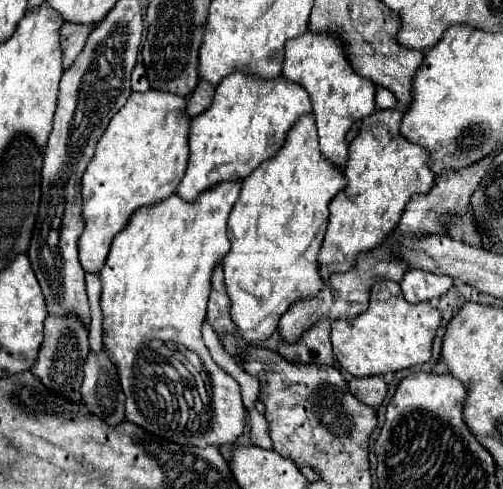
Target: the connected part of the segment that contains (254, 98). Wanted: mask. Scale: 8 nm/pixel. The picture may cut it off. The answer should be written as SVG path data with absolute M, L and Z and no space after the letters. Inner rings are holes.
M241 72L227 76L217 86L211 108L191 120L189 164L177 186L177 196L191 202L221 182L245 180L259 164L279 152L291 126L305 114L311 114L309 94L283 76L275 80L261 80Z

